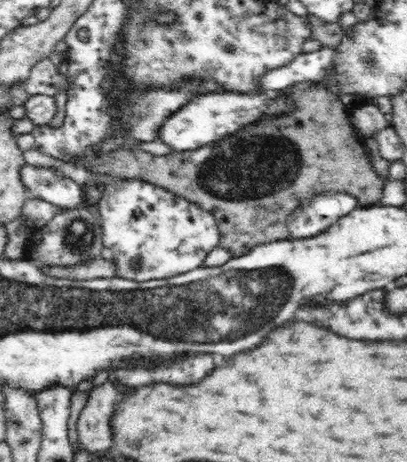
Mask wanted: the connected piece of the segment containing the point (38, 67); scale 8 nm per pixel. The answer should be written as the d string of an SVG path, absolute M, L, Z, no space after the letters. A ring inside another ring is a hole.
M42 58L30 70L25 89L29 96L56 96L59 91L67 90L70 86L67 78L62 75L49 58Z

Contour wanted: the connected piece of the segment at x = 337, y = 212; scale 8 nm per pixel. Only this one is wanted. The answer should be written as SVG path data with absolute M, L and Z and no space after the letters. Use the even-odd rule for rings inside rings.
M322 192L291 214L288 221L292 239L308 239L319 236L338 222L342 216L360 207L359 201L350 194Z

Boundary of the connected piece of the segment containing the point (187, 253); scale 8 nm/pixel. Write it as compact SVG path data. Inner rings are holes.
M137 179L117 180L101 189L103 196L95 210L101 221L103 244L111 248L116 263L116 276L120 278L138 282L172 278L202 266L208 253L220 247L222 238L215 216L202 210L198 205L174 195L174 192ZM134 262L138 262L140 266L134 267Z

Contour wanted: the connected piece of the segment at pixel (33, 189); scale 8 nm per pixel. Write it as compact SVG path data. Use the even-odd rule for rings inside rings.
M24 162L21 180L32 198L38 198L52 205L69 209L82 209L88 206L84 202L83 188L74 180L66 178L60 170L35 168Z

